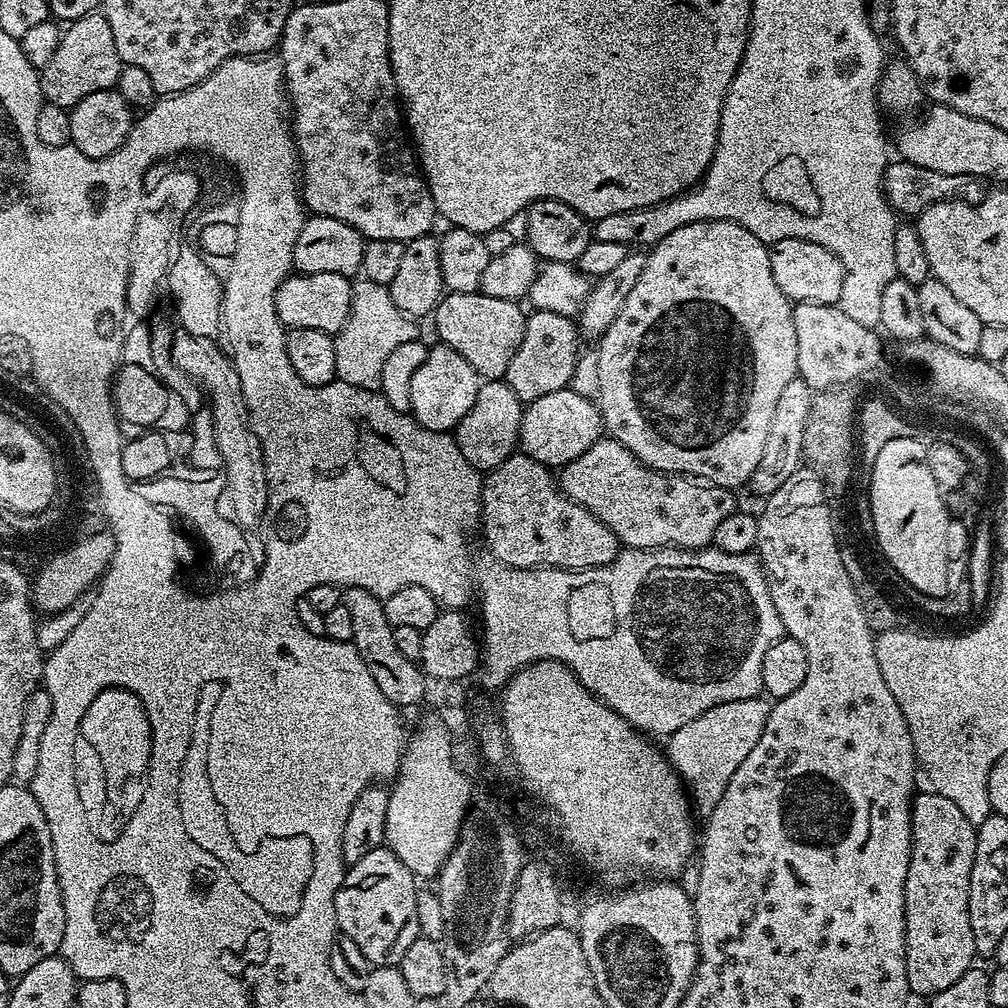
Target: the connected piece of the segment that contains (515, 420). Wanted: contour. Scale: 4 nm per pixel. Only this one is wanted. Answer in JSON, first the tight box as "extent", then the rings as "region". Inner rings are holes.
{"extent":[454,380,524,470],"region":[[[484,380],[478,390],[478,398],[474,398],[474,406],[466,410],[466,418],[462,418],[454,429],[462,458],[478,470],[491,470],[506,462],[506,458],[517,451],[524,409],[518,394],[514,394],[514,390],[510,390],[503,380]]]}

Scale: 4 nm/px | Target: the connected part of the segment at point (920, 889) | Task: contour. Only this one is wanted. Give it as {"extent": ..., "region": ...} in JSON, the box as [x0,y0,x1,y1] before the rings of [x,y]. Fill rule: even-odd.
{"extent":[904,790,977,998],"region":[[[931,790],[922,792],[912,801],[912,849],[904,891],[904,953],[909,993],[930,998],[962,978],[977,959],[968,909],[977,825],[965,818],[950,798]]]}

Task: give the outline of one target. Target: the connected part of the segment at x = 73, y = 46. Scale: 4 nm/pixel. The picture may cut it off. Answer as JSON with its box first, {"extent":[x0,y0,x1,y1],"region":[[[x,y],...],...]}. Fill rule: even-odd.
{"extent":[39,10,121,110],"region":[[[97,10],[71,21],[61,31],[58,50],[54,50],[46,66],[39,69],[40,95],[47,103],[71,110],[75,104],[82,102],[82,98],[86,98],[86,94],[115,89],[121,67],[110,22],[106,22],[103,11]]]}

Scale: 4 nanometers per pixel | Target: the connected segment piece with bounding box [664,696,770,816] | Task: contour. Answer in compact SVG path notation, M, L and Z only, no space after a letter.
M760 696L716 704L706 714L686 723L682 729L667 737L665 755L685 784L699 815L710 815L721 800L734 771L738 770L743 759L750 754L758 738L762 736L769 710L769 701Z

